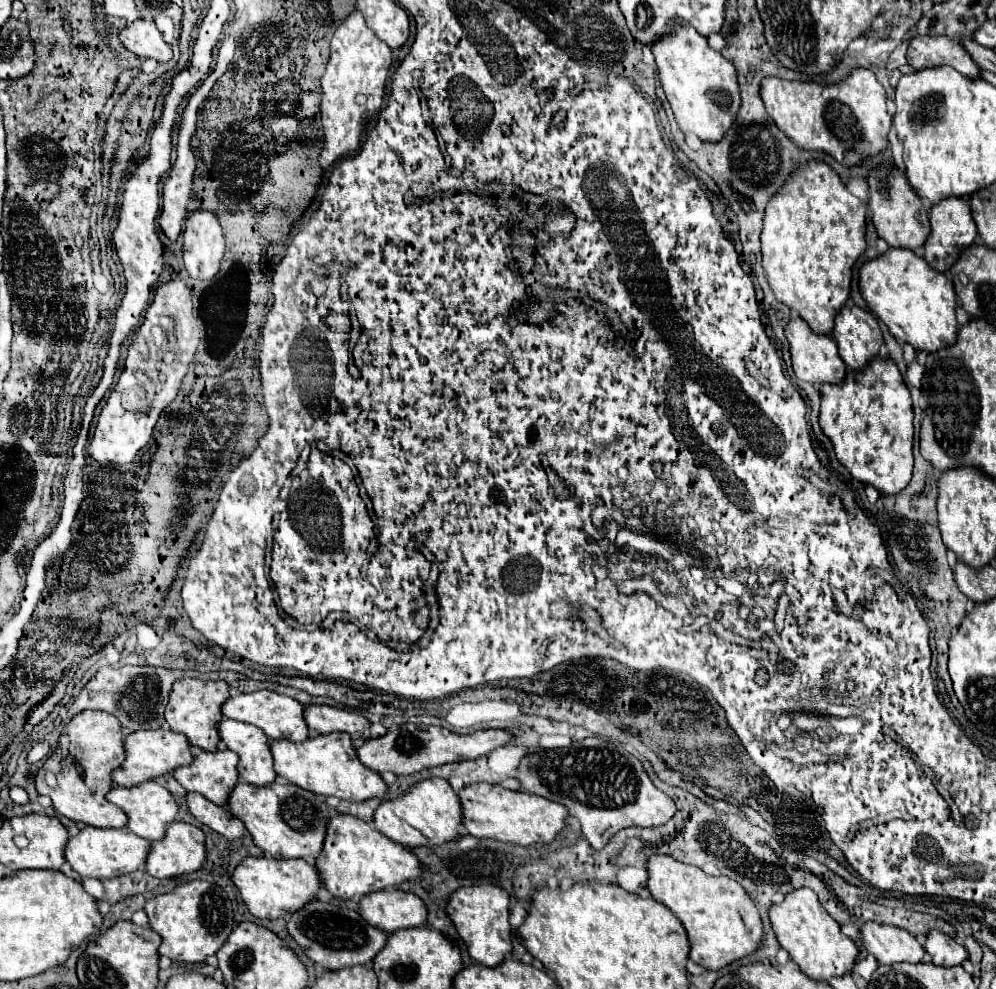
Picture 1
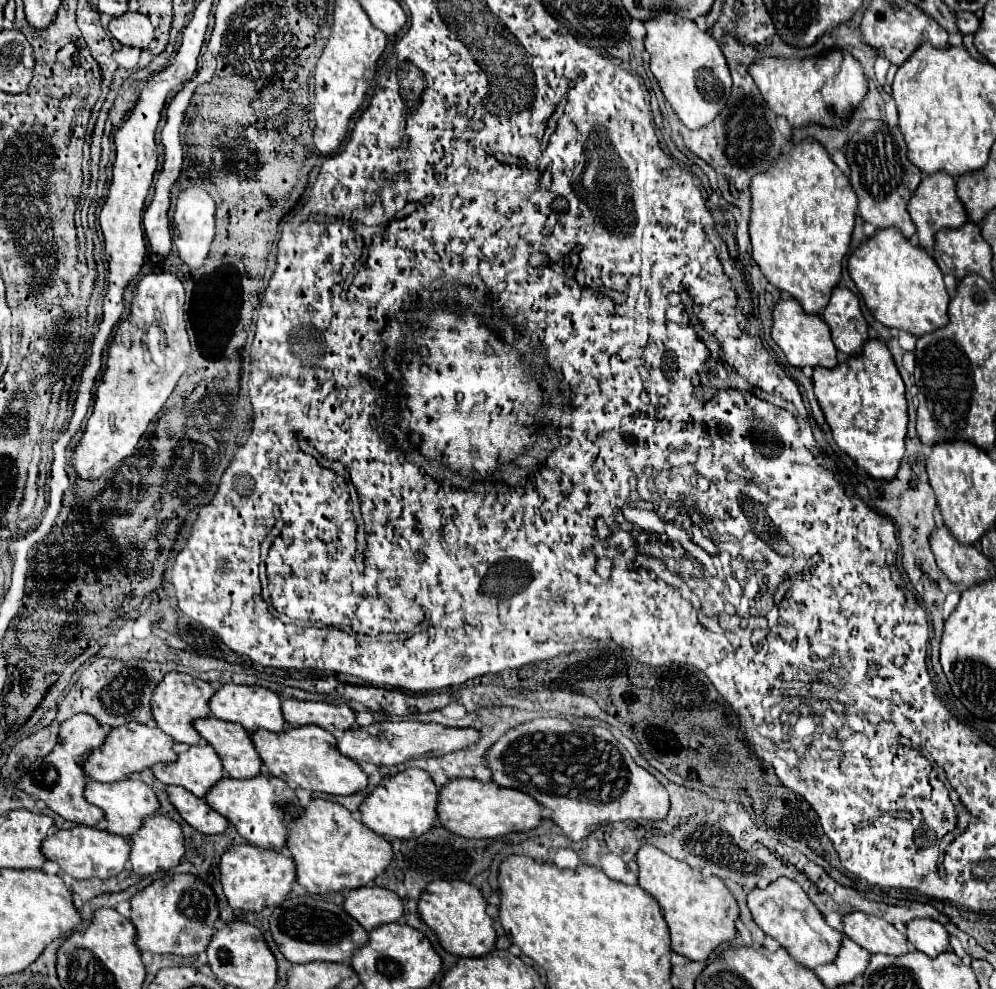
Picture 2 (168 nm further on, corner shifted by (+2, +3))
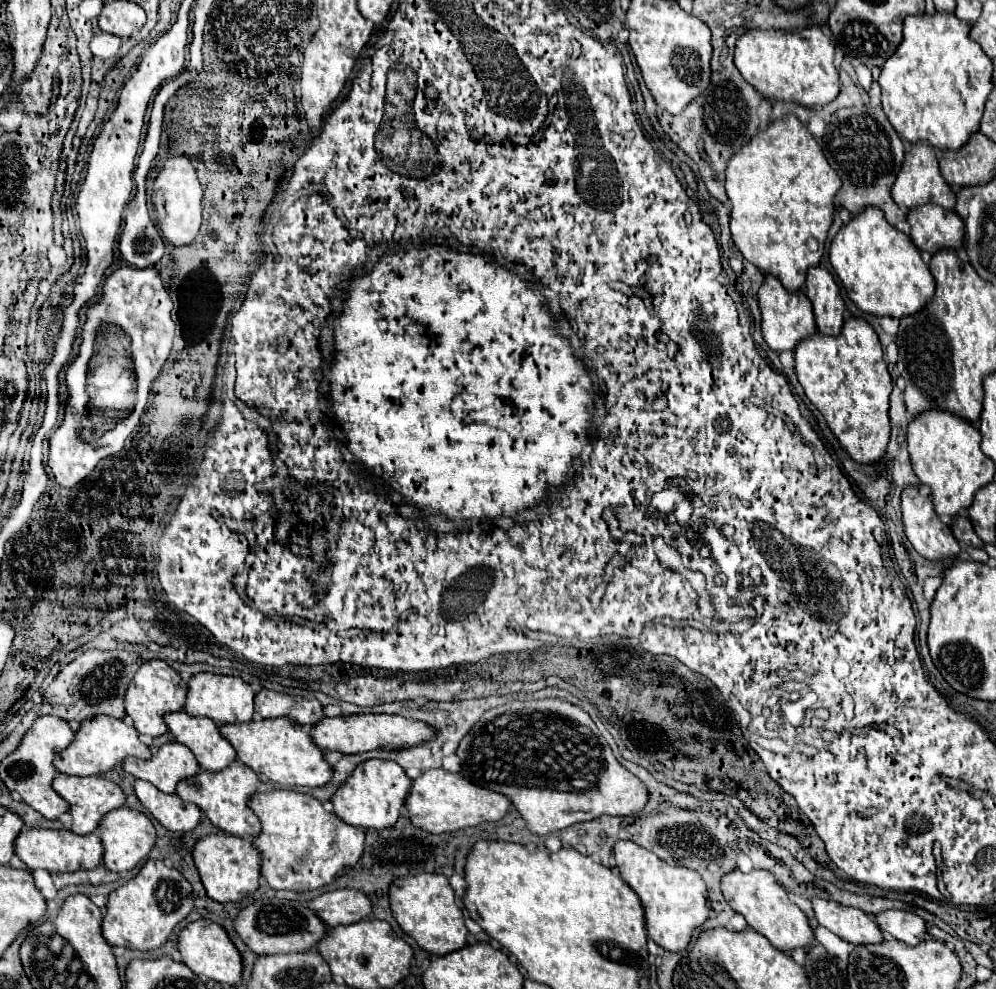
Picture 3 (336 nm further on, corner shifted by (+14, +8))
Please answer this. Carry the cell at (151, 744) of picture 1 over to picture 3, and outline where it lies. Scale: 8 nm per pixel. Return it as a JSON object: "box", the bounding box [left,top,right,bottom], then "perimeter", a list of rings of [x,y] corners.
{"box":[53,715,151,777],"perimeter":[[[101,715],[101,717],[93,717],[93,719],[81,723],[81,729],[75,731],[75,739],[71,741],[71,745],[65,751],[57,753],[57,757],[53,759],[53,765],[59,773],[89,777],[89,775],[101,775],[101,773],[113,769],[125,757],[149,759],[151,751],[145,743],[139,741],[139,733],[133,727],[125,725],[121,719]]]}

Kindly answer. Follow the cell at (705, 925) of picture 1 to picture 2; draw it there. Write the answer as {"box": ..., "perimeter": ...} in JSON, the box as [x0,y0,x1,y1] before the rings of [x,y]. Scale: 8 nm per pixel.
{"box":[637,844,739,962],"perimeter":[[[651,844],[639,848],[637,864],[639,886],[647,890],[663,908],[667,926],[671,930],[673,952],[689,960],[705,962],[713,950],[737,938],[735,922],[739,918],[739,906],[725,882],[721,882],[721,878],[703,876],[687,862],[675,860]]]}

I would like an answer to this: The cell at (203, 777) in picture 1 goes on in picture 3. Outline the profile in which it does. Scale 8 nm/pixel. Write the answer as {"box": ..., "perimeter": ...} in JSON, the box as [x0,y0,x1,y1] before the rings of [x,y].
{"box":[121,743,199,793],"perimeter":[[[181,743],[161,745],[159,751],[147,761],[129,757],[121,763],[121,767],[125,773],[149,781],[163,793],[175,793],[181,779],[193,777],[199,771],[195,755]]]}

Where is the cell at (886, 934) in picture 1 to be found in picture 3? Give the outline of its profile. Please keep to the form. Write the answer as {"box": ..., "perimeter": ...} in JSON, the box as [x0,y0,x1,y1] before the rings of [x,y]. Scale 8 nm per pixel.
{"box":[811,899,883,945],"perimeter":[[[811,899],[815,919],[819,925],[833,931],[837,937],[851,945],[861,943],[881,943],[883,935],[877,923],[855,907],[843,907],[841,903],[827,901],[827,899]]]}

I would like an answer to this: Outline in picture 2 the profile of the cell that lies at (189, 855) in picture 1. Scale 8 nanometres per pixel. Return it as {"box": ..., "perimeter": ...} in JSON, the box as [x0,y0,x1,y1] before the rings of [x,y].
{"box":[129,814,185,876],"perimeter":[[[155,814],[151,818],[145,818],[143,826],[131,838],[131,856],[129,856],[133,866],[131,870],[141,876],[173,870],[175,866],[179,866],[183,856],[185,856],[185,836],[181,832],[181,826],[169,816]]]}

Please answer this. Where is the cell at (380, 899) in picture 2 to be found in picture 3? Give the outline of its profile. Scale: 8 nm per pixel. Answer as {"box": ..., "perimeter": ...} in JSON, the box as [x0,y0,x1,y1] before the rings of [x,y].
{"box":[307,889,371,927],"perimeter":[[[337,889],[323,893],[311,901],[307,901],[309,909],[325,921],[327,927],[351,925],[365,919],[371,913],[371,903],[365,893],[355,889]]]}

